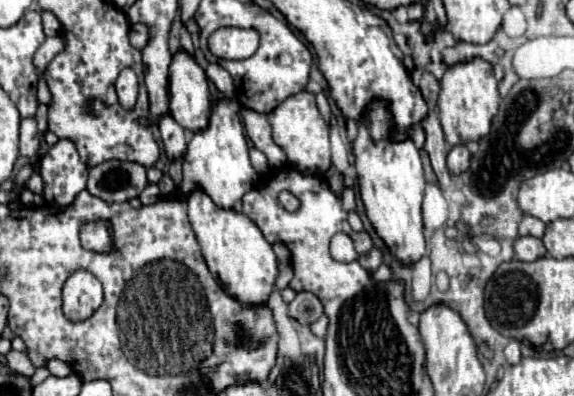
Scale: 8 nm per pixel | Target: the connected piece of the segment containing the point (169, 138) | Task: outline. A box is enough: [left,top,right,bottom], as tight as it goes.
[157,114,185,158]

